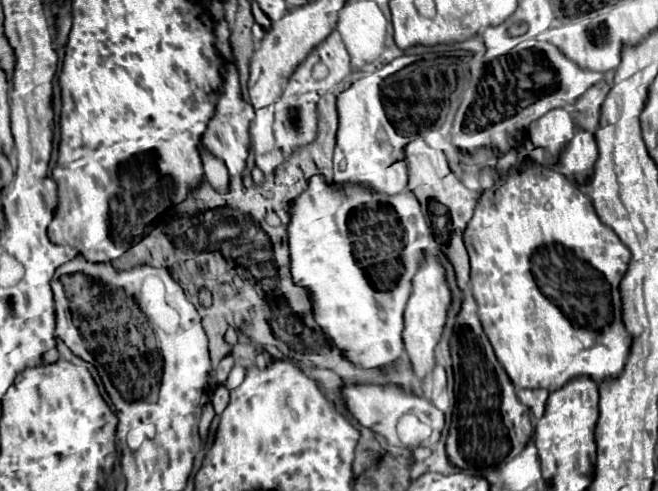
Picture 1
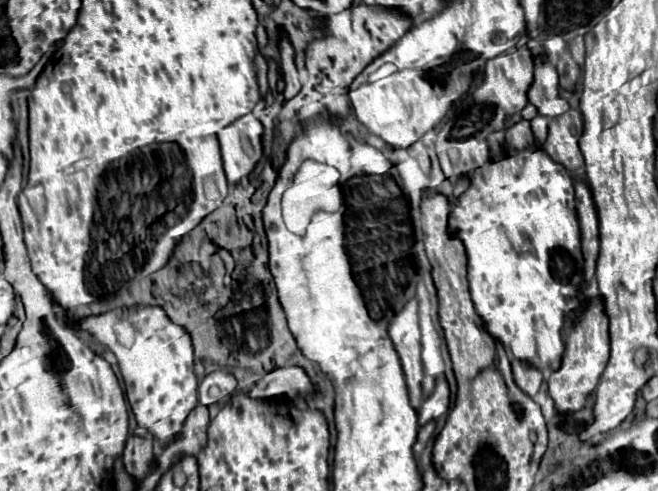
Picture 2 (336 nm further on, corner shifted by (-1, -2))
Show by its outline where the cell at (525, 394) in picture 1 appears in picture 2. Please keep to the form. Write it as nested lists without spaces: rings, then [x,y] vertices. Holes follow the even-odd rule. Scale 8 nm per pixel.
[[[512,359],[512,371],[514,371],[514,381],[518,383],[518,387],[526,395],[534,397],[540,391],[542,383],[544,383],[542,371],[538,371],[538,369],[534,369],[534,367],[518,361],[518,359]]]

